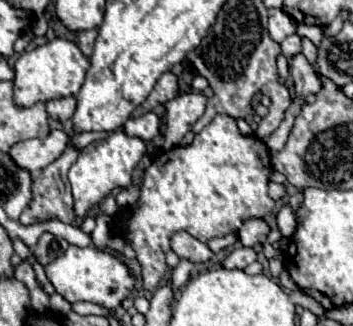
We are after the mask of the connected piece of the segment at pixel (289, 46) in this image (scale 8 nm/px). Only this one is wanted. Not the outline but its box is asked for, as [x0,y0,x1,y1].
[281,34,301,58]

